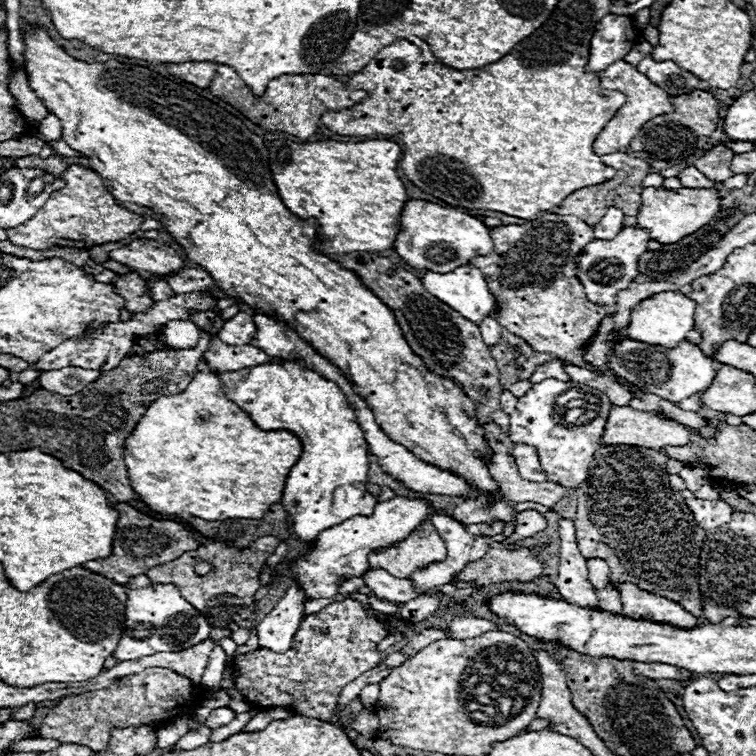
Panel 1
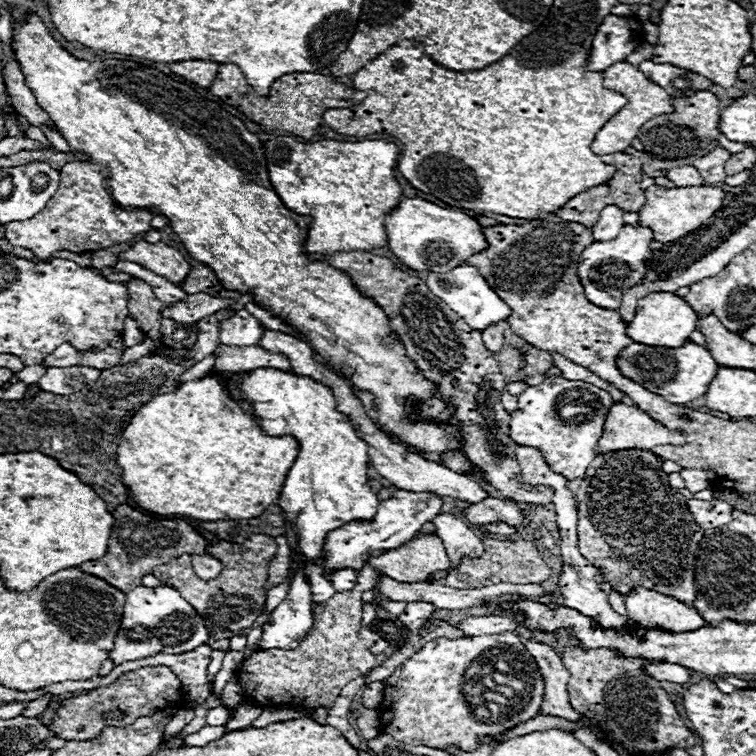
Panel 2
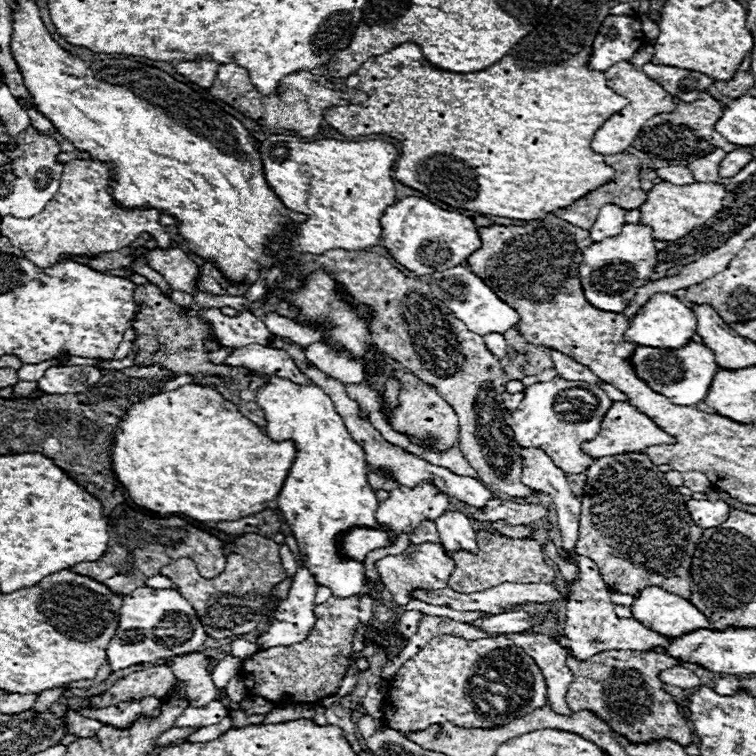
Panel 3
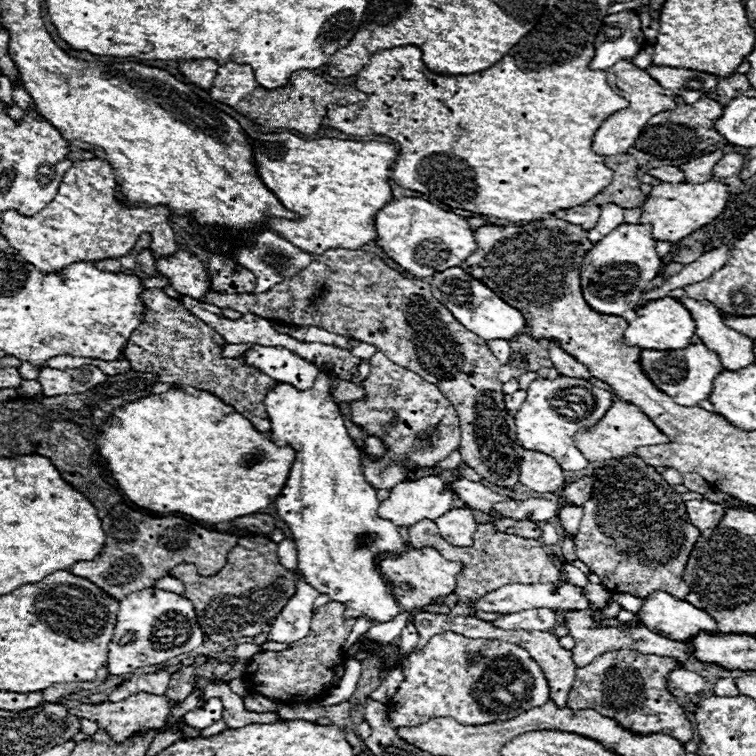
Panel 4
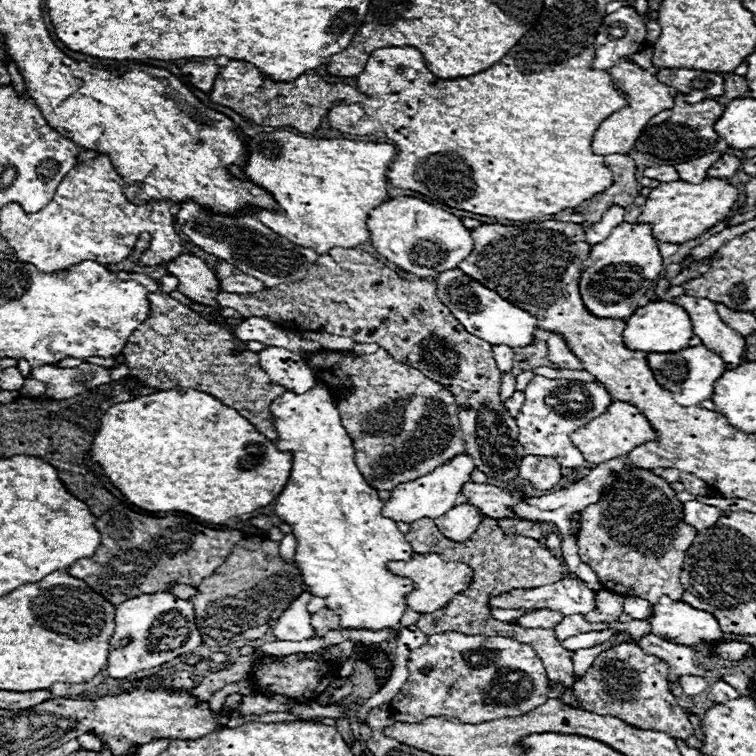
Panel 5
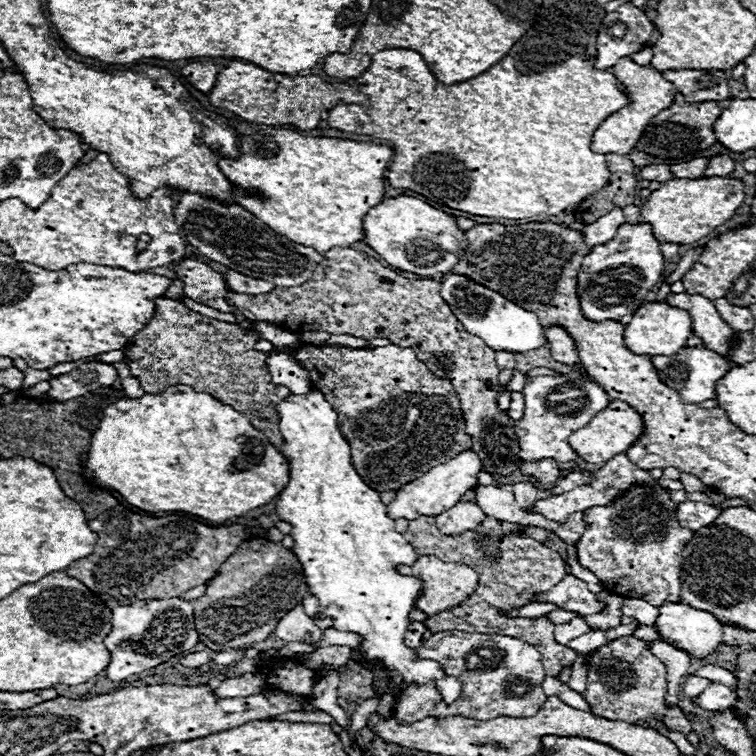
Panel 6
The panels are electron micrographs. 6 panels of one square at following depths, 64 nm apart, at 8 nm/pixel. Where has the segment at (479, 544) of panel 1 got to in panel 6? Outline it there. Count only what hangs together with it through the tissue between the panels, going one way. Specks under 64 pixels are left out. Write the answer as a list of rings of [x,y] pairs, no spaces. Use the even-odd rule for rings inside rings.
[[[458,502],[456,506],[452,506],[452,510],[436,516],[436,524],[440,532],[454,536],[466,530],[474,530],[484,518],[484,512],[474,502]]]

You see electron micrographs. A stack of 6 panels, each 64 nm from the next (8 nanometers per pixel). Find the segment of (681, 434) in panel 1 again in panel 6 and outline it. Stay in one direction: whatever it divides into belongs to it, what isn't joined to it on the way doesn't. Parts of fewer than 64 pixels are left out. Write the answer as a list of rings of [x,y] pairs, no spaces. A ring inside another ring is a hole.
[[[612,400],[600,414],[596,414],[584,428],[576,430],[568,440],[582,460],[592,464],[602,464],[614,458],[616,454],[626,452],[632,446],[632,442],[636,442],[642,434],[644,434],[644,420],[640,418],[640,414],[636,414],[636,410],[632,410],[632,406],[628,404]]]

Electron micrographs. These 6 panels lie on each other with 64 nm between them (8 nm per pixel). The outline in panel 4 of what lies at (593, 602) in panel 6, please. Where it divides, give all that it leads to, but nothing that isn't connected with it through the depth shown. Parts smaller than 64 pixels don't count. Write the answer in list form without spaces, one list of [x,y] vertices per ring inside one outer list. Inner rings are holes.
[[[508,584],[500,590],[484,594],[472,603],[476,610],[510,614],[530,608],[552,608],[552,610],[580,610],[588,608],[582,590],[572,584]]]

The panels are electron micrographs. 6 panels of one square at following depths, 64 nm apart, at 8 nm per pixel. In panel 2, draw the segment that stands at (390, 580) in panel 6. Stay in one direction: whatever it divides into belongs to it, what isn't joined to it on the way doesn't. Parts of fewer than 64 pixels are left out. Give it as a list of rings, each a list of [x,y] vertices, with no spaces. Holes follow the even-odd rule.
[[[256,368],[244,372],[242,378],[236,380],[240,386],[240,398],[248,400],[254,408],[254,420],[260,428],[270,436],[294,436],[300,444],[300,466],[292,466],[288,472],[288,482],[284,482],[284,490],[280,492],[278,506],[286,512],[286,518],[292,524],[292,530],[298,538],[298,546],[308,560],[316,560],[322,552],[324,536],[330,530],[340,528],[352,520],[372,520],[378,508],[378,498],[368,486],[368,444],[356,436],[354,426],[348,416],[336,410],[334,392],[308,376],[298,376],[294,372],[284,372],[278,368]],[[338,570],[330,576],[332,580],[332,586],[336,588],[336,592],[344,592],[344,590],[350,590],[356,582],[356,572],[354,570]]]

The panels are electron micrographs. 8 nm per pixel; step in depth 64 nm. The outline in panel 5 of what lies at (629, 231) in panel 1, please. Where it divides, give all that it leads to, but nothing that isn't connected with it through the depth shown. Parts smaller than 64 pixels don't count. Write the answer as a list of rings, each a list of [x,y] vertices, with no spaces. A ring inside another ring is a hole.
[[[620,224],[612,234],[600,242],[600,246],[592,246],[590,256],[582,262],[582,276],[580,276],[580,294],[584,300],[584,306],[598,318],[630,318],[636,308],[642,306],[646,292],[654,286],[654,280],[660,278],[660,272],[664,270],[662,256],[658,252],[658,242],[652,236],[650,224]]]

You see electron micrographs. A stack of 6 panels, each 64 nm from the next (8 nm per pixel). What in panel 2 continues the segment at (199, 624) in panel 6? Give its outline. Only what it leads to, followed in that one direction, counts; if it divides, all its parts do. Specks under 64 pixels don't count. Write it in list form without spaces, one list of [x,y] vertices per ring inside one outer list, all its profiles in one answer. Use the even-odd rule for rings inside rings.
[[[256,534],[244,544],[234,544],[234,542],[218,542],[208,546],[208,554],[214,556],[216,560],[222,562],[222,572],[218,578],[212,580],[202,580],[194,574],[192,568],[192,554],[182,554],[180,558],[156,566],[154,576],[160,578],[162,582],[174,586],[180,590],[180,594],[200,612],[204,618],[204,624],[208,626],[210,632],[232,632],[238,634],[244,628],[250,628],[256,616],[264,610],[266,606],[266,592],[264,584],[268,578],[268,562],[274,558],[278,550],[278,544],[274,542],[272,536],[266,534]],[[234,596],[242,598],[244,602],[234,602]]]

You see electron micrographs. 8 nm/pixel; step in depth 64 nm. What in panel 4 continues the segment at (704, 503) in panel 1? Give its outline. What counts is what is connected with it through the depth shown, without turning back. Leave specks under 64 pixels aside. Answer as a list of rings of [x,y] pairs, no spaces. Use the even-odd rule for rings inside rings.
[[[690,500],[690,502],[686,502],[686,510],[690,516],[690,522],[700,532],[716,526],[722,520],[722,516],[726,514],[726,508],[722,504],[714,504],[708,500]]]

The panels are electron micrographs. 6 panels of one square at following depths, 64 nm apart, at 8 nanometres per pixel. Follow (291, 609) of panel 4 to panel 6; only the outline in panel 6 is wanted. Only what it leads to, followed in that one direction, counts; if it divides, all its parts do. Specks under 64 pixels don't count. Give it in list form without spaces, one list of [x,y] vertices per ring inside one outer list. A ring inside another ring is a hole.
[[[294,606],[280,618],[274,634],[284,642],[318,642],[322,638],[322,630],[314,624],[314,620],[304,612],[304,606]]]

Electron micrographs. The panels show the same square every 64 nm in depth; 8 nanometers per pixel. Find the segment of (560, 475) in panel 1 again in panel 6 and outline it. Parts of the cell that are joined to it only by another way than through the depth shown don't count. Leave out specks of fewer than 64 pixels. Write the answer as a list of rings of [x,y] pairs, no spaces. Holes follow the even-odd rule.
[[[536,376],[530,378],[528,384],[522,390],[526,404],[524,404],[524,416],[516,422],[516,434],[518,434],[518,446],[520,446],[520,458],[524,462],[530,460],[542,460],[542,458],[554,458],[558,462],[574,462],[578,460],[578,454],[570,448],[568,436],[580,428],[588,420],[594,418],[600,410],[604,410],[610,402],[608,394],[602,386],[590,380],[568,380],[564,376]]]

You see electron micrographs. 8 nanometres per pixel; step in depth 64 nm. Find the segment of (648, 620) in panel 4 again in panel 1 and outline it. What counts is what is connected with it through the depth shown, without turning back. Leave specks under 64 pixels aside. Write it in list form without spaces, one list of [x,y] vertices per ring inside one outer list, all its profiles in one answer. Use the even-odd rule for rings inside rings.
[[[620,584],[620,602],[622,602],[622,614],[632,618],[646,618],[652,622],[666,622],[678,628],[690,628],[698,626],[698,620],[686,612],[678,602],[672,602],[668,598],[656,596],[652,592],[640,590],[634,584]]]

